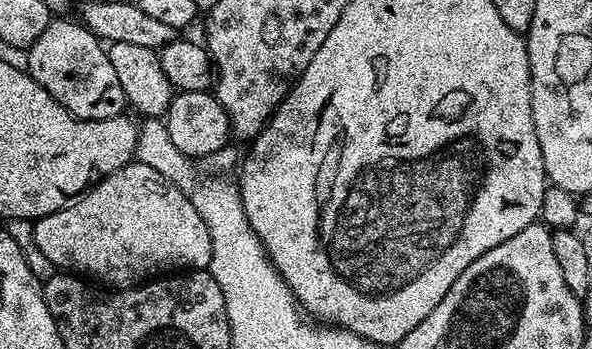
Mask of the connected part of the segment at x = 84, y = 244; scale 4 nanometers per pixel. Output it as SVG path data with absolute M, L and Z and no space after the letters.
M132 161L128 165L116 169L116 173L104 177L99 183L94 184L85 193L79 195L74 202L69 203L68 206L61 207L56 213L48 213L44 217L33 220L33 224L36 245L40 249L40 253L44 253L44 257L48 257L48 261L52 261L55 269L62 273L85 277L95 284L105 285L110 289L137 287L147 282L151 277L158 277L163 273L200 271L209 268L212 261L212 237L208 233L208 225L204 225L204 217L200 217L200 213L196 213L196 205L192 205L189 195L181 191L168 177L164 177L164 173L156 173L156 169L137 161Z

